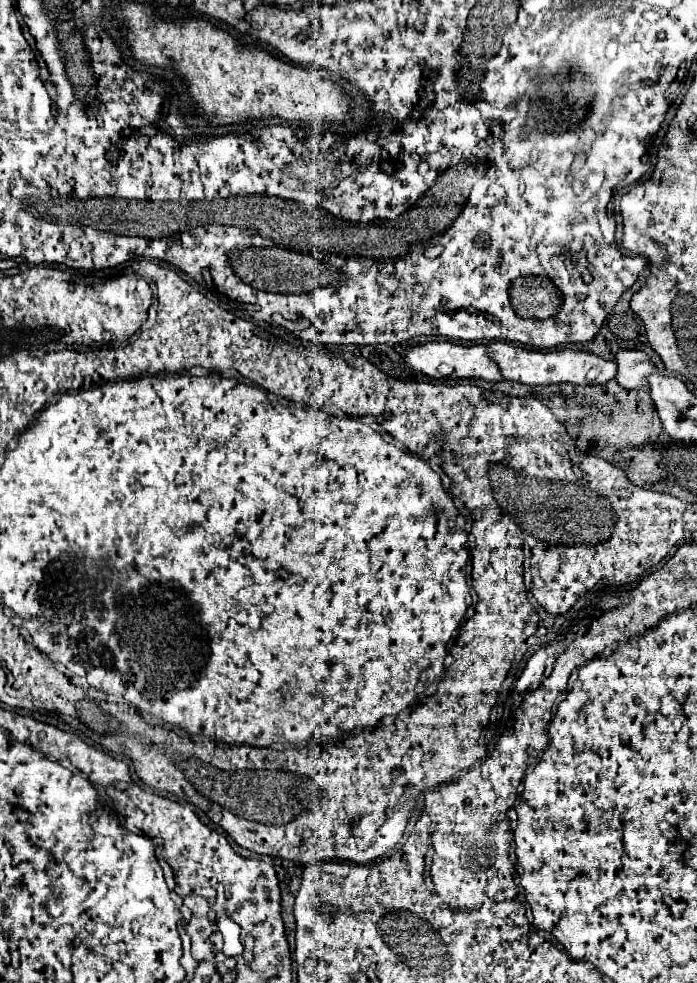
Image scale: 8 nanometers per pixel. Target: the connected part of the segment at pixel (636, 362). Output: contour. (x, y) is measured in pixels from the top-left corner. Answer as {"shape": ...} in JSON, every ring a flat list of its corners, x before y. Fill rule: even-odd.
{"shape":[[618,350,616,362,618,362,616,382,626,390,648,384,646,376,656,372,652,362,648,362,648,356,642,350]]}

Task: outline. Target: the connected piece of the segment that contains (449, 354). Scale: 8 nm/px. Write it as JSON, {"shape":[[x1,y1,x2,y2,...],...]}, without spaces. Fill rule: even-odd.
{"shape":[[426,342,426,344,418,344,418,346,410,346,402,352,402,360,416,372,426,374,428,378,441,379,452,377,456,379,463,378,482,378,488,382,500,382,500,370,496,368,496,364,492,364,492,360,488,360,488,354,484,352,484,346,480,344,472,344,472,346,464,346,464,344,454,344,454,342]]}

